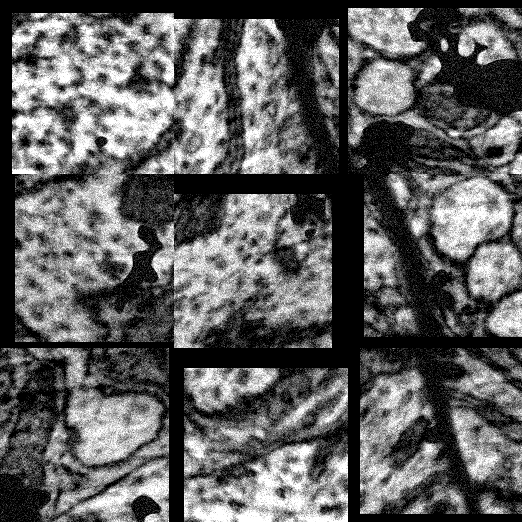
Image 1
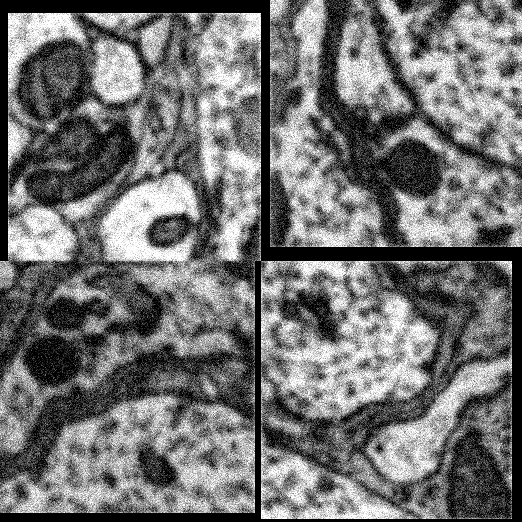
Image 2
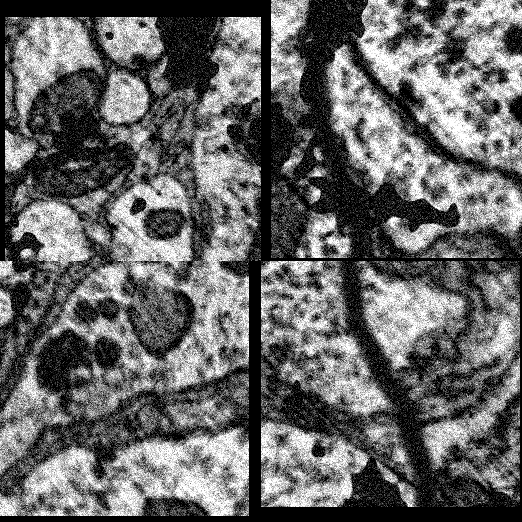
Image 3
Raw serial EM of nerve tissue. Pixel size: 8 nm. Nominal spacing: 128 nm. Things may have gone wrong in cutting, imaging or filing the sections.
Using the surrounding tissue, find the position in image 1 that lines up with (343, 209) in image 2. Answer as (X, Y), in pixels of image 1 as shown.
(197, 258)

